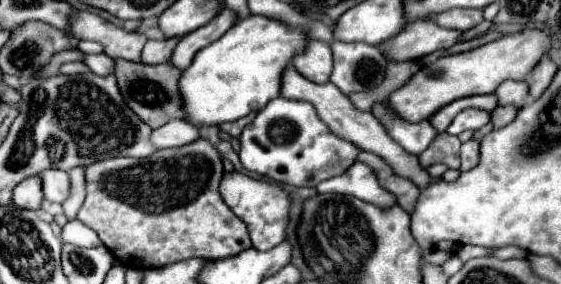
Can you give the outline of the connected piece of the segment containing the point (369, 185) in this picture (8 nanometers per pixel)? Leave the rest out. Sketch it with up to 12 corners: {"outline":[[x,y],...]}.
{"outline":[[365,163],[319,183],[317,191],[351,195],[379,207],[397,199]]}

